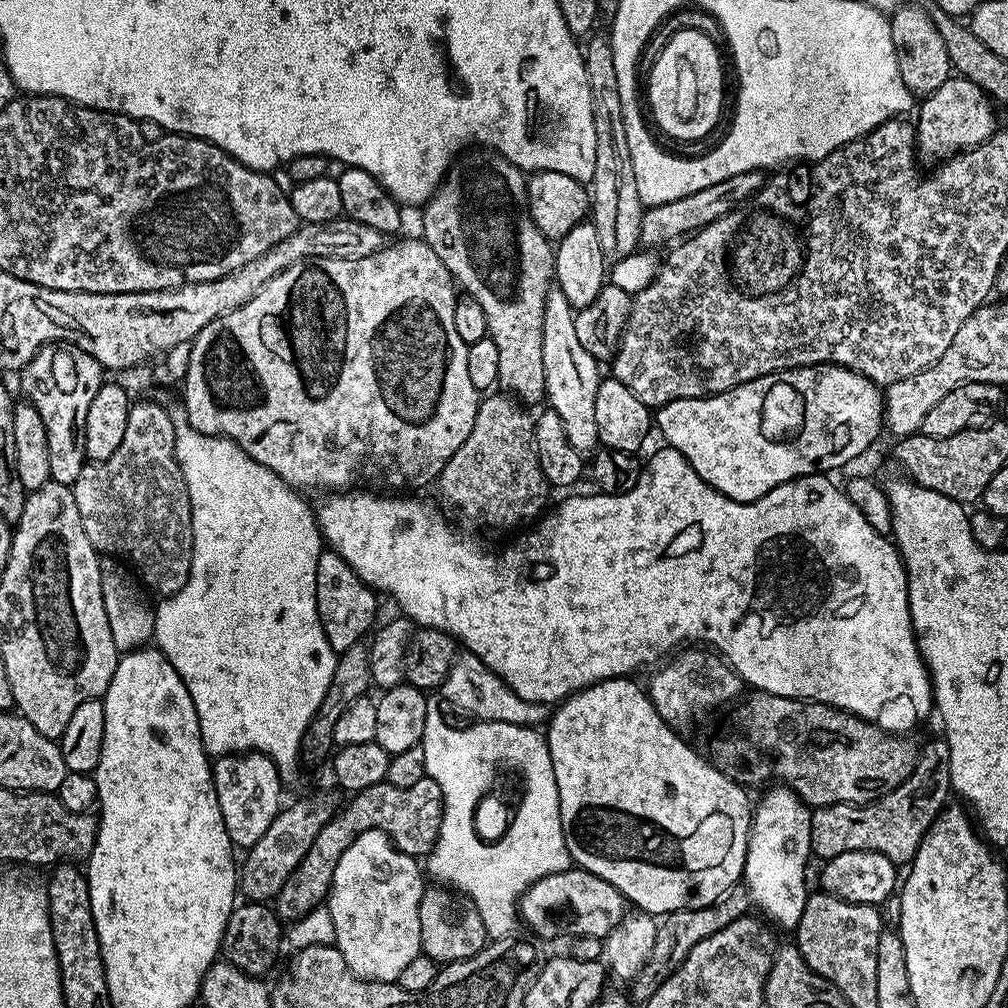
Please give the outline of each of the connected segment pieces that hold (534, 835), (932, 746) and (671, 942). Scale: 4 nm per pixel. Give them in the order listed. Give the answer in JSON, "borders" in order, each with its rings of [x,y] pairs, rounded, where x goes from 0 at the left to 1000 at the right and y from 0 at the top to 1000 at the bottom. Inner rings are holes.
{"borders":[[[[426,697],[423,704],[423,724],[419,741],[423,748],[424,770],[435,776],[435,784],[438,784],[440,807],[437,830],[433,838],[423,850],[423,865],[429,869],[434,878],[443,879],[470,895],[478,915],[484,920],[485,930],[496,931],[500,925],[500,905],[511,906],[520,884],[530,875],[542,871],[546,867],[561,865],[565,859],[565,850],[562,843],[562,831],[556,825],[556,797],[551,786],[552,777],[548,773],[548,757],[546,744],[539,729],[532,730],[531,721],[517,721],[516,742],[510,738],[512,722],[506,716],[478,715],[464,716],[461,722],[451,722],[440,715],[437,707],[436,697]],[[496,758],[504,758],[504,762],[516,762],[520,766],[520,798],[476,798],[476,786],[488,778],[488,766],[496,766]],[[468,817],[508,817],[504,821],[504,829],[484,829],[484,833],[474,832],[474,827],[468,827]]],[[[930,732],[911,746],[908,764],[887,784],[863,798],[818,798],[806,806],[806,844],[814,854],[843,843],[874,845],[891,859],[904,858],[911,839],[929,811],[937,805],[944,786],[940,736]]],[[[731,879],[720,883],[720,887],[712,890],[704,899],[678,901],[672,905],[662,906],[652,916],[649,927],[649,942],[645,942],[645,950],[641,954],[641,958],[637,958],[631,971],[626,973],[626,991],[632,997],[638,998],[647,989],[649,982],[653,982],[655,975],[679,953],[681,946],[685,946],[685,942],[688,942],[688,938],[692,938],[692,935],[696,935],[696,931],[704,931],[704,927],[712,927],[712,923],[716,923],[716,919],[724,919],[724,915],[743,908],[743,905],[742,884],[737,879]]]]}

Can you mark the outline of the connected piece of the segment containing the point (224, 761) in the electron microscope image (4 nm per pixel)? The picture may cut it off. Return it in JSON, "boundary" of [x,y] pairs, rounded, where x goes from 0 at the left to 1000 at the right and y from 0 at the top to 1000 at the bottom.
{"boundary":[[[258,746],[219,750],[210,759],[210,775],[220,804],[220,815],[224,815],[224,827],[228,827],[235,842],[252,840],[256,831],[268,823],[268,815],[272,815],[280,801],[280,775],[274,757]]]}

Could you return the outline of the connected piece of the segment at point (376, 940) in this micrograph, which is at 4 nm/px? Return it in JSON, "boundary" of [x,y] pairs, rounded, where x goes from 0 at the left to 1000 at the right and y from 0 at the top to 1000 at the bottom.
{"boundary":[[[370,821],[355,827],[351,835],[343,839],[339,851],[335,851],[323,900],[327,911],[331,911],[331,939],[339,946],[343,958],[347,958],[352,968],[387,976],[396,973],[399,962],[403,962],[403,958],[407,958],[407,954],[411,954],[411,950],[418,947],[415,899],[419,895],[423,869],[418,858],[416,861],[413,857],[416,857],[414,850],[404,849],[390,839],[384,827]]]}

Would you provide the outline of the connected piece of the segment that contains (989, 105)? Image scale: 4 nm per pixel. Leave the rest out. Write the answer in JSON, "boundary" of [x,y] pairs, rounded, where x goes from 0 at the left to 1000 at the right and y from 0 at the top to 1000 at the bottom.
{"boundary":[[[951,73],[941,75],[938,81],[935,81],[935,85],[931,85],[931,89],[927,89],[927,93],[912,100],[909,119],[907,118],[912,158],[936,161],[941,155],[977,143],[990,130],[987,110],[989,108],[980,92],[975,91],[969,83]]]}

